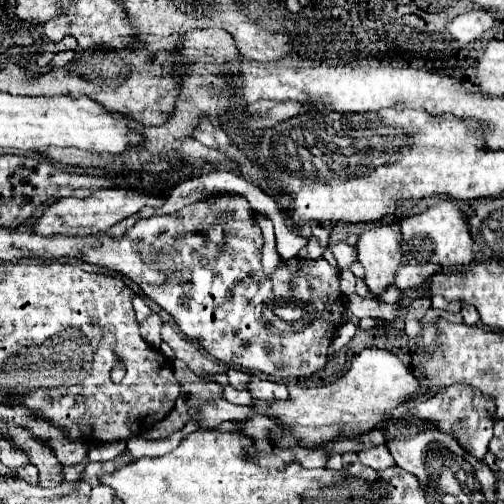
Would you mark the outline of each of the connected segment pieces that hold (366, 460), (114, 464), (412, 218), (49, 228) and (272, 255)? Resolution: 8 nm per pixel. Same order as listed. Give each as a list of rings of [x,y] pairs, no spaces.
[[[375,445],[375,447],[363,449],[363,451],[357,453],[357,457],[359,457],[359,461],[363,465],[367,465],[367,467],[371,467],[375,471],[395,465],[395,461],[393,461],[393,457],[391,457],[391,453],[389,453],[389,449],[385,445]]]
[[[127,453],[127,455],[123,455],[123,457],[117,457],[117,459],[113,459],[113,461],[105,461],[105,463],[93,463],[93,461],[89,461],[87,467],[83,469],[81,479],[83,479],[85,483],[89,483],[89,485],[99,485],[99,477],[101,477],[101,475],[113,473],[115,469],[119,469],[123,463],[129,463],[129,461],[133,461],[131,453]]]
[[[441,199],[429,205],[421,213],[403,215],[401,219],[401,233],[403,233],[403,257],[407,263],[425,265],[425,263],[439,263],[443,267],[453,265],[467,265],[473,261],[473,241],[469,237],[469,229],[465,225],[465,217],[461,209],[449,201]]]
[[[117,187],[115,189],[101,189],[95,195],[85,197],[85,199],[77,199],[77,197],[57,199],[49,207],[45,207],[45,211],[41,213],[41,217],[35,221],[33,231],[37,235],[43,235],[43,237],[53,237],[53,235],[71,235],[71,237],[99,235],[107,227],[115,225],[117,221],[121,221],[121,219],[137,213],[141,207],[145,207],[145,205],[159,207],[161,203],[163,203],[161,197],[147,195],[147,193],[141,193],[137,189],[117,189]]]
[[[257,217],[257,225],[263,231],[263,247],[261,247],[261,265],[265,275],[271,275],[277,265],[281,263],[281,257],[275,249],[275,233],[273,233],[273,223],[267,217]]]

